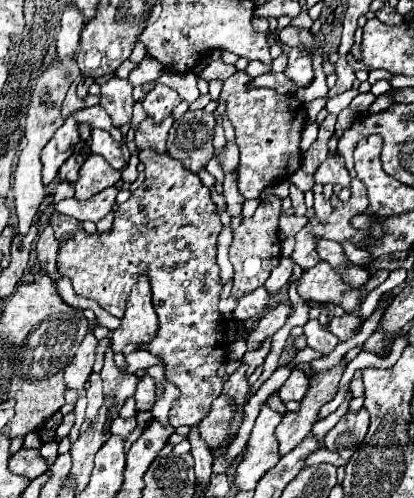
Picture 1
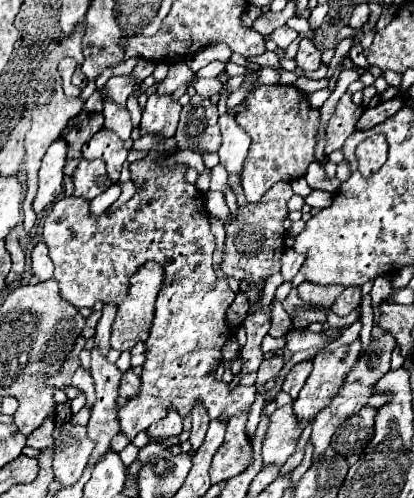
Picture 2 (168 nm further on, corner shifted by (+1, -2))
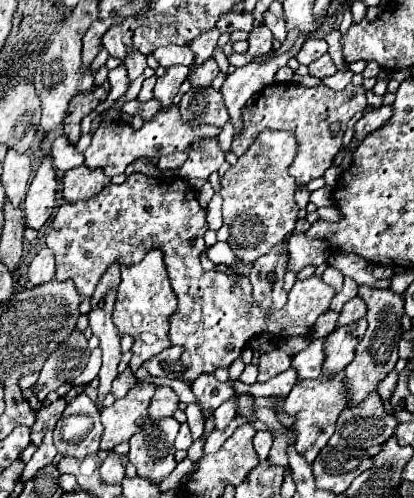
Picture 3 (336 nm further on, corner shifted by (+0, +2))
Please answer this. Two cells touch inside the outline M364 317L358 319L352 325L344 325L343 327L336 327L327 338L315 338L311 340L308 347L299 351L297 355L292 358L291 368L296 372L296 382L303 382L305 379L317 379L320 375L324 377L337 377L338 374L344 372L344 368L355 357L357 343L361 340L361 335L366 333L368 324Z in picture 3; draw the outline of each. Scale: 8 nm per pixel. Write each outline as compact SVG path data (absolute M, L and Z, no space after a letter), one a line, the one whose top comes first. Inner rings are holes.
M364 317L352 325L336 327L327 338L324 338L324 360L321 375L324 377L337 377L344 372L344 368L355 357L357 343L361 335L366 333L368 324Z
M324 338L311 340L308 347L292 358L291 368L296 372L296 382L317 379L321 375L324 360Z

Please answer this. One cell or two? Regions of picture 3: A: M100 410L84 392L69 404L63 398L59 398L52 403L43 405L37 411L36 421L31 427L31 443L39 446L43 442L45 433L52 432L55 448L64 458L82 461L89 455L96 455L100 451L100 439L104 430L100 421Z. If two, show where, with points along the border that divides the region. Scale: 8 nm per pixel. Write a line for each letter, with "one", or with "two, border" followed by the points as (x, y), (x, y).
A: two, border (67, 403), (59, 417), (52, 431)

